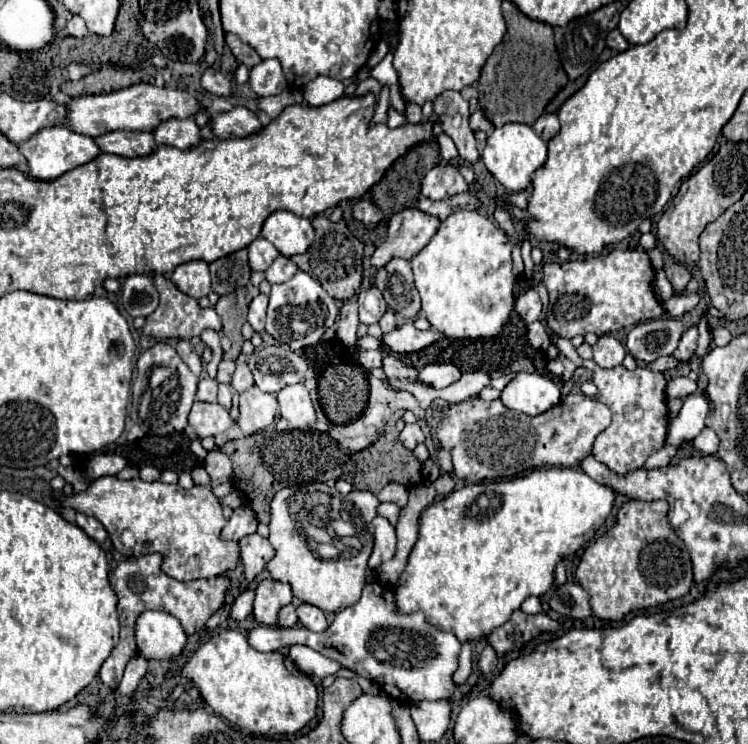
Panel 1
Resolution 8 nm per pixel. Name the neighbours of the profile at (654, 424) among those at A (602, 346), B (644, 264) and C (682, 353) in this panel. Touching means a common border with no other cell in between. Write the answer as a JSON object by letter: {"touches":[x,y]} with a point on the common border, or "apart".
{"A":{"touches":[605,368]},"B":{"touches":[547,311]},"C":"apart"}

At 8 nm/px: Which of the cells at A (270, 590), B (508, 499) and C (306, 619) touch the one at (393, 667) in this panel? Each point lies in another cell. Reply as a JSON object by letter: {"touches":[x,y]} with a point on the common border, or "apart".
{"A":{"touches":[267,625]},"B":{"touches":[425,618]},"C":{"touches":[314,630]}}

